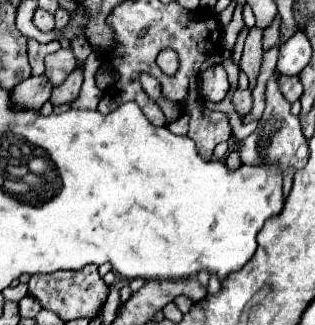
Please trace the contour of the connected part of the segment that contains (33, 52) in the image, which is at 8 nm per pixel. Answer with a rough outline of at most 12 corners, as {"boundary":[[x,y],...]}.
{"boundary":[[29,39],[31,75],[43,75],[45,55],[59,51],[55,43],[41,45]]}

